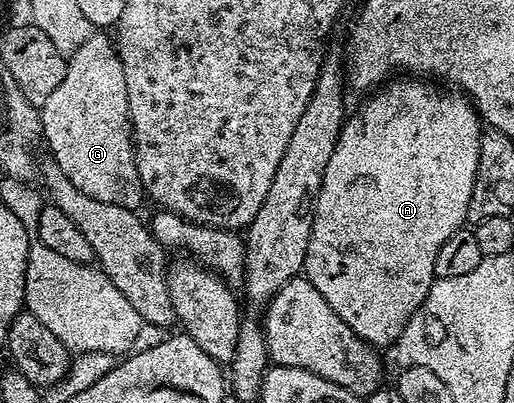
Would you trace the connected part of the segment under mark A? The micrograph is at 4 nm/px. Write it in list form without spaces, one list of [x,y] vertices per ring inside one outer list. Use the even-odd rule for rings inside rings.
[[[425,78],[390,79],[362,100],[365,101],[358,106],[357,113],[354,116],[352,113],[341,125],[341,133],[335,142],[335,154],[331,154],[331,162],[327,162],[327,170],[323,170],[311,238],[307,242],[303,275],[312,282],[315,290],[319,290],[319,294],[323,294],[323,298],[327,298],[327,306],[331,306],[331,310],[335,310],[335,314],[339,314],[339,318],[343,318],[343,322],[347,322],[347,326],[351,326],[351,330],[355,330],[359,338],[363,338],[378,350],[384,350],[388,344],[389,347],[396,345],[407,322],[427,298],[435,279],[435,257],[443,247],[443,242],[447,242],[447,238],[451,238],[455,230],[466,227],[471,206],[471,190],[475,186],[475,170],[479,166],[479,138],[483,131],[483,121],[468,96],[458,94],[448,87],[438,86]]]

